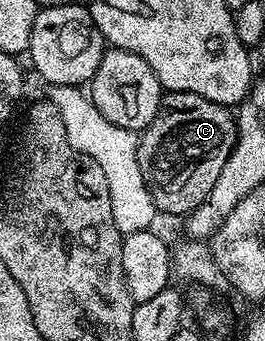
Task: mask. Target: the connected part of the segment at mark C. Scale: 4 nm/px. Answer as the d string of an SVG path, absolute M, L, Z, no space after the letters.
M168 92L157 115L138 134L137 163L144 177L145 187L160 214L191 214L213 191L213 185L218 182L218 175L225 167L235 143L236 118L227 113L230 112L224 106L201 95Z

